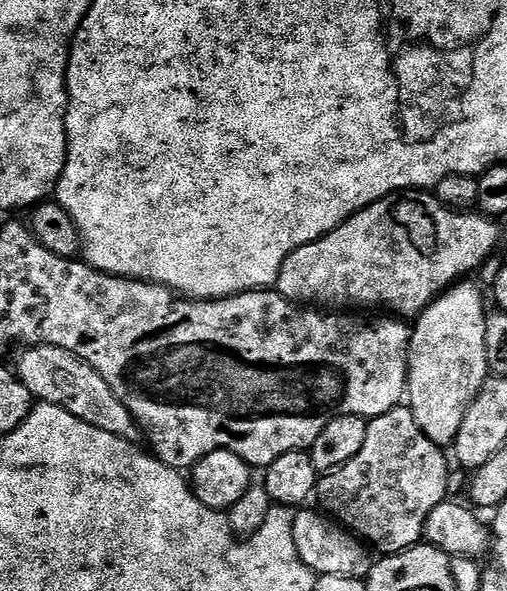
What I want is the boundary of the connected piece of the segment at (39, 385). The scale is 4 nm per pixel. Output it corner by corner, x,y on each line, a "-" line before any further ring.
32,345
21,350
22,358
16,364
16,375
28,387
35,402
60,405
68,415
96,427
112,437
137,442
140,437
138,422
131,416
124,403
116,399
112,387
88,363
76,355
51,345

